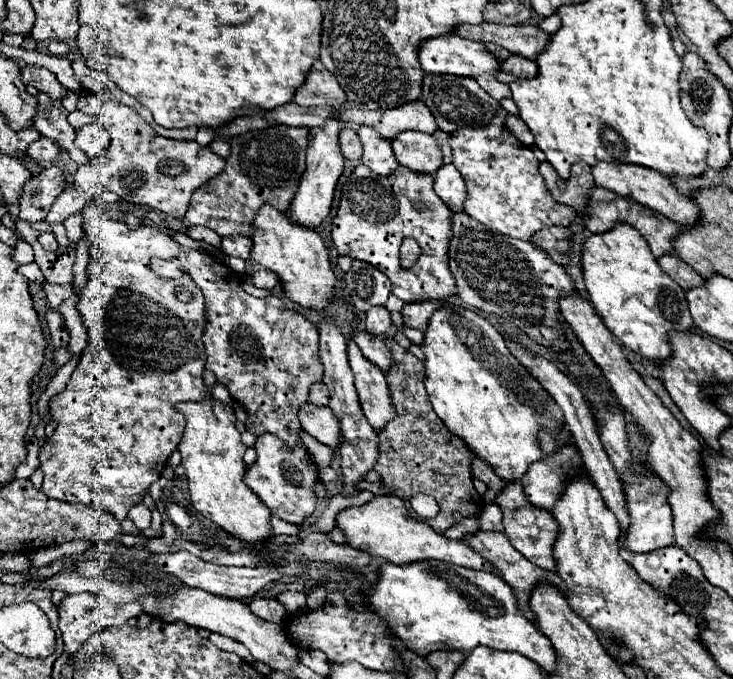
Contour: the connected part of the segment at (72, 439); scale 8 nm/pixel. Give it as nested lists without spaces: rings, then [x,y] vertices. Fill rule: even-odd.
[[[95,198],[83,206],[81,214],[83,232],[89,240],[89,280],[81,290],[81,294],[85,294],[81,300],[91,300],[91,306],[81,310],[89,340],[65,392],[51,398],[51,412],[57,428],[39,454],[41,470],[45,474],[41,490],[55,500],[105,508],[123,522],[129,508],[135,502],[141,502],[143,492],[159,480],[169,456],[183,438],[185,418],[175,406],[179,402],[203,400],[209,394],[209,388],[203,384],[207,354],[201,342],[207,322],[205,298],[189,276],[167,280],[151,270],[151,258],[177,258],[181,250],[181,246],[161,228],[143,226],[139,230],[129,230],[123,220],[109,218],[107,208]],[[175,286],[191,290],[193,300],[187,304],[179,302],[175,298]]]

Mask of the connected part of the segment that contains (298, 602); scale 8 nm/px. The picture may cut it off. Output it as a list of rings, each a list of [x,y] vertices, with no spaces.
[[[283,592],[277,596],[277,600],[283,602],[287,612],[295,612],[295,610],[305,608],[305,594],[303,592]]]

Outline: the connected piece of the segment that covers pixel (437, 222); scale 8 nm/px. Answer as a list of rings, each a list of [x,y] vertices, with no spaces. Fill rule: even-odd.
[[[361,164],[347,178],[331,238],[339,256],[351,256],[381,270],[391,280],[393,294],[403,302],[443,300],[457,294],[447,256],[453,238],[451,216],[433,190],[433,176],[415,174],[401,166],[391,178],[379,178]],[[405,238],[415,238],[421,246],[421,256],[411,270],[399,266],[399,246]]]

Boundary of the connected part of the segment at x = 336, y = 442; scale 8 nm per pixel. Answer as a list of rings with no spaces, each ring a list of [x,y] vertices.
[[[307,404],[299,412],[299,420],[301,420],[303,430],[307,434],[311,434],[315,440],[329,446],[335,452],[339,450],[339,446],[341,446],[341,426],[339,426],[337,416],[329,408]]]

